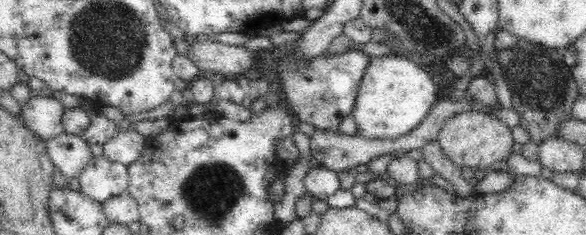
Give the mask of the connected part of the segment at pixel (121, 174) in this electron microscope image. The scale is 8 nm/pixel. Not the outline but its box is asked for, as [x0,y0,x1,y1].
[78,154,128,205]

